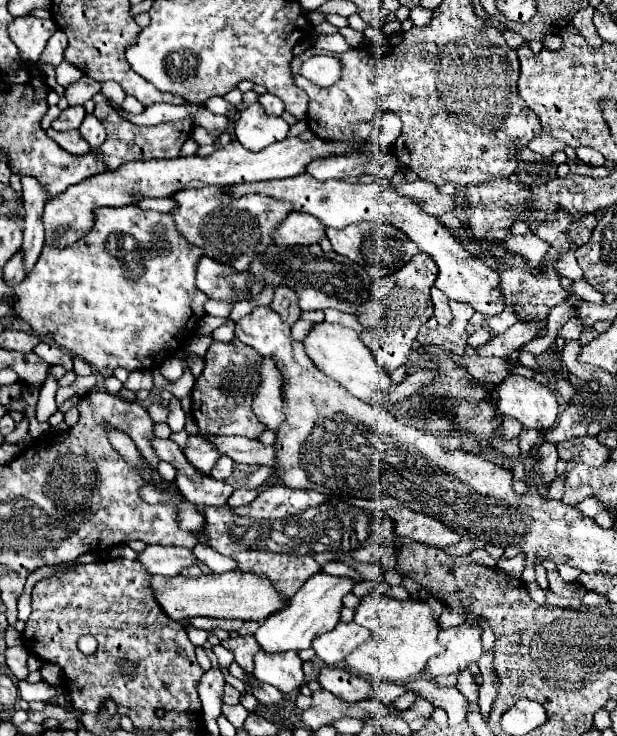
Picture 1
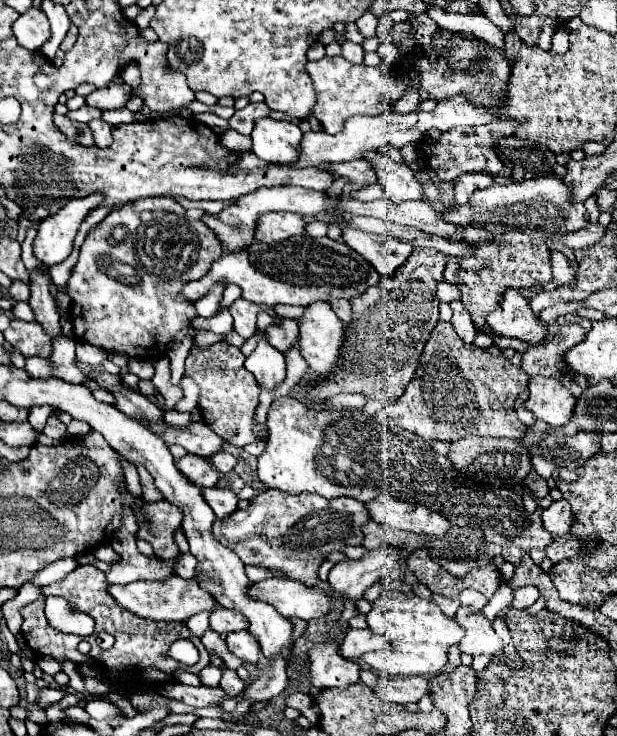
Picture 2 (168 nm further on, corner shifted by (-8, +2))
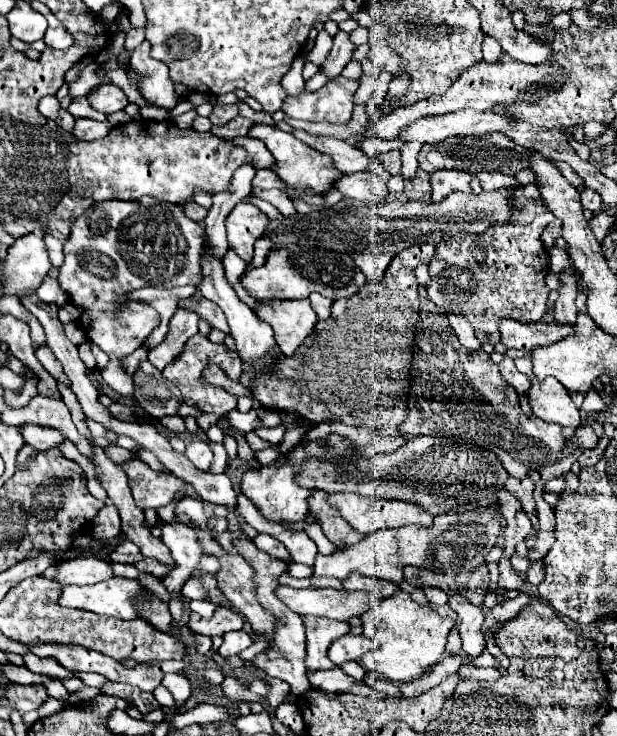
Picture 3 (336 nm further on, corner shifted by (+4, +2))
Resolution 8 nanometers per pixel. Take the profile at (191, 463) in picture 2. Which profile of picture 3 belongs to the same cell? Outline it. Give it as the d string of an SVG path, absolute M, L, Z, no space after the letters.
M132 458L122 466L128 474L132 496L140 510L162 508L176 500L176 494L186 494L186 484L172 472L156 472L140 458Z

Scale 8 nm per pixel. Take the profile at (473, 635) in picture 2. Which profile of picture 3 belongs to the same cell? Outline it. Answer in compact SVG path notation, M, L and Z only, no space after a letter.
M452 596L450 598L450 608L458 614L460 618L460 638L462 638L462 650L468 656L480 656L486 648L486 640L482 634L482 622L484 616L480 612L478 606L474 606L472 602L468 602L464 596Z

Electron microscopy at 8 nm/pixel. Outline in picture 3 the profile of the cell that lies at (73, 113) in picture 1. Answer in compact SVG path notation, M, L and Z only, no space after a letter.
M84 96L72 100L72 104L68 106L68 112L70 112L74 118L90 118L90 120L100 120L100 122L106 120L106 114L94 110Z

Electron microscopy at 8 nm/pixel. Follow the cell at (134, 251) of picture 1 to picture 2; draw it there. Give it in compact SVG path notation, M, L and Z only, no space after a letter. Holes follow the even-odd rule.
M142 198L136 200L136 204L112 208L110 214L88 232L80 248L78 264L68 280L68 294L72 298L70 316L76 338L130 358L154 360L156 356L166 354L174 334L190 326L190 318L196 316L192 302L188 302L180 290L184 284L202 278L220 256L222 244L216 234L202 220L188 218L186 210L172 198ZM110 236L115 242L126 237L126 248L112 248Z

